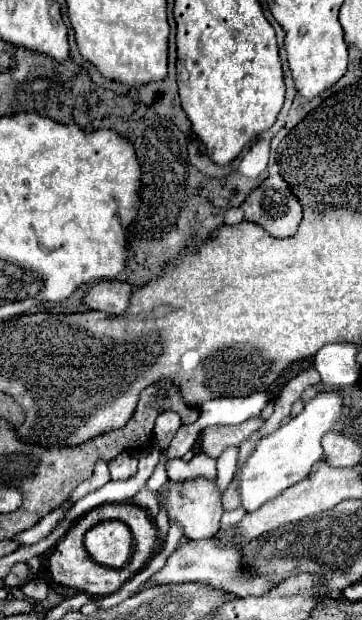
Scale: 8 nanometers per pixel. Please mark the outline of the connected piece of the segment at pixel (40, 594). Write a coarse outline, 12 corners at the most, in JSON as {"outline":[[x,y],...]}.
{"outline":[[47,578],[22,586],[30,602],[46,600],[50,585]]}

